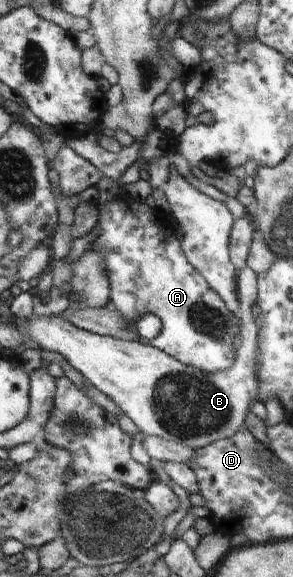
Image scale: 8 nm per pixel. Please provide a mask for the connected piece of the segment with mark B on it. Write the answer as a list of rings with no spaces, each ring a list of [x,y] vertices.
[[[247,265],[243,266],[236,274],[236,292],[238,293],[239,300],[239,321],[242,322],[242,335],[240,336],[239,342],[239,359],[235,362],[228,370],[223,370],[222,372],[215,372],[214,374],[209,372],[204,372],[203,370],[197,369],[195,366],[190,366],[180,362],[178,358],[171,357],[170,354],[165,353],[163,350],[152,346],[146,341],[136,342],[131,339],[119,339],[111,336],[102,336],[99,334],[91,333],[90,331],[81,329],[79,326],[76,326],[73,322],[65,319],[61,316],[46,316],[46,315],[35,315],[35,317],[26,325],[26,333],[30,338],[32,338],[42,350],[47,349],[47,351],[55,351],[55,353],[59,353],[61,357],[64,357],[79,373],[82,373],[89,381],[93,387],[99,389],[107,395],[107,397],[111,397],[111,399],[123,410],[123,413],[135,423],[138,427],[139,432],[143,432],[145,436],[153,436],[160,437],[166,439],[167,441],[174,441],[175,443],[182,443],[186,446],[191,446],[193,449],[198,450],[199,448],[208,446],[210,443],[222,440],[229,439],[233,436],[237,435],[238,430],[244,427],[244,421],[247,417],[247,414],[250,412],[251,405],[255,403],[255,401],[259,401],[260,397],[260,379],[256,376],[258,373],[258,325],[256,324],[256,320],[253,318],[253,306],[256,304],[256,299],[258,296],[258,281],[257,281],[256,273]]]

